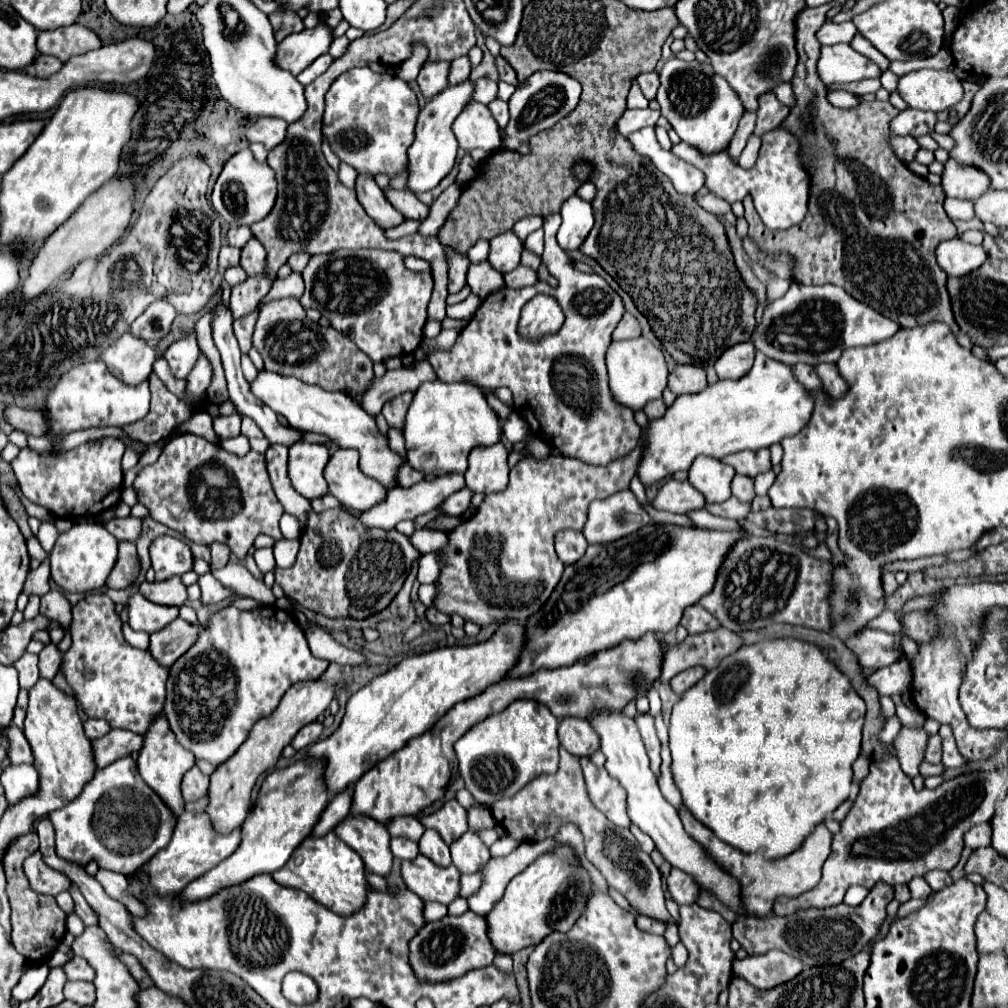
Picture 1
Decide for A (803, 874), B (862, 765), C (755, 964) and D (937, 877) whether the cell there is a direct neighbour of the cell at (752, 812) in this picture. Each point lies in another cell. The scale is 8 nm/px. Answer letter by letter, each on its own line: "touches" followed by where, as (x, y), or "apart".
A: touches (740, 849)
B: touches (852, 766)
C: apart
D: apart

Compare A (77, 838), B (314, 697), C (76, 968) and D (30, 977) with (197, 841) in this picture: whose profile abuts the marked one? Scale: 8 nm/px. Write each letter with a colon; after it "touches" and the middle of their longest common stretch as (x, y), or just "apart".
A: touches (164, 847)
B: touches (218, 829)
C: apart
D: apart

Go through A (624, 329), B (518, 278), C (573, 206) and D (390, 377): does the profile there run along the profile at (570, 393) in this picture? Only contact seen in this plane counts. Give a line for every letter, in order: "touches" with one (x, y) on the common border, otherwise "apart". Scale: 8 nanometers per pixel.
A: touches (615, 327)
B: touches (520, 287)
C: touches (556, 235)
D: touches (432, 367)

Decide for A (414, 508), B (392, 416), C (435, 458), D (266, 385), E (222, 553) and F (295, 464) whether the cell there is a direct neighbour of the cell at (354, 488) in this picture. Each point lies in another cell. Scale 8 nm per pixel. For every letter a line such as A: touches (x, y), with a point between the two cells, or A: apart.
A: touches (377, 504)
B: apart
C: apart
D: touches (362, 469)
E: apart
F: touches (324, 475)

